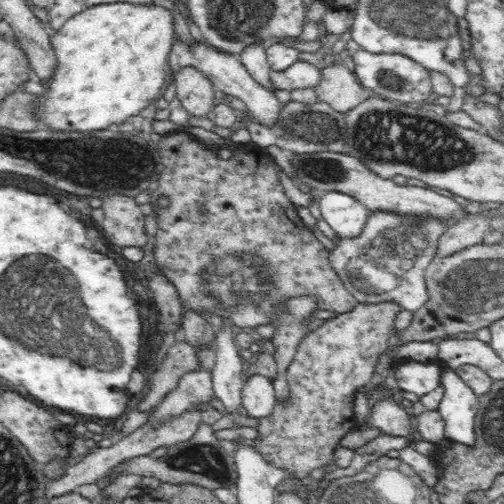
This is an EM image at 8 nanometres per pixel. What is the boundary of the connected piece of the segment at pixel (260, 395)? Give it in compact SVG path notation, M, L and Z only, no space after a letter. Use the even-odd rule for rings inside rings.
M260 373L246 380L241 396L243 412L254 418L268 416L277 402L273 380Z

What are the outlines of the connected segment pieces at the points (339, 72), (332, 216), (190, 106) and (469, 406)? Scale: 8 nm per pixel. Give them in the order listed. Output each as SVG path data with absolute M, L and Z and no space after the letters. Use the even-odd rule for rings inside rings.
M341 61L330 63L319 70L320 80L315 87L318 100L332 105L334 110L345 113L371 96L360 86L355 72Z
M334 191L320 194L320 209L323 219L342 238L360 236L372 213L353 196Z
M184 67L175 76L176 96L190 115L204 117L215 106L212 81L197 68Z
M450 366L440 368L440 380L446 387L446 395L438 408L445 420L445 438L472 444L475 418L480 409L479 398Z

